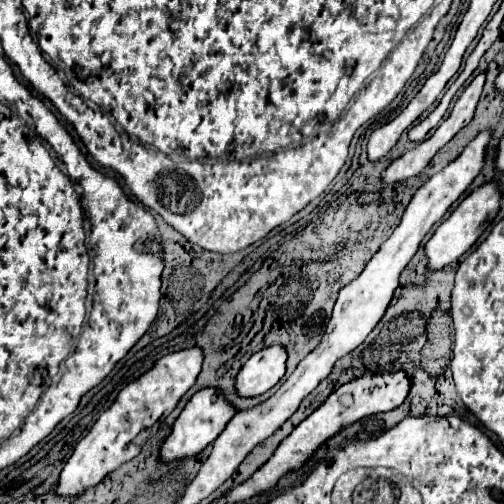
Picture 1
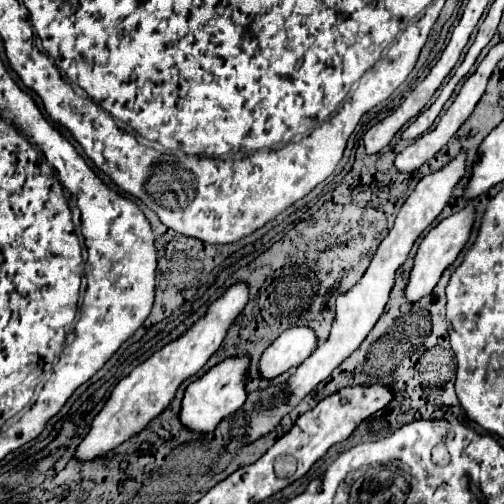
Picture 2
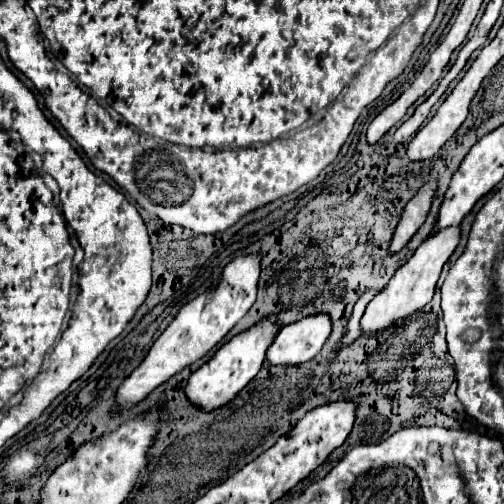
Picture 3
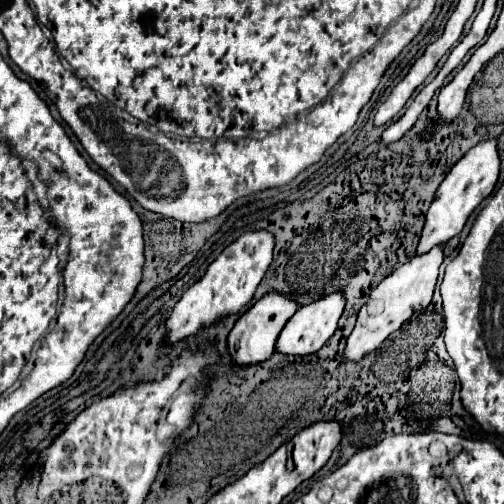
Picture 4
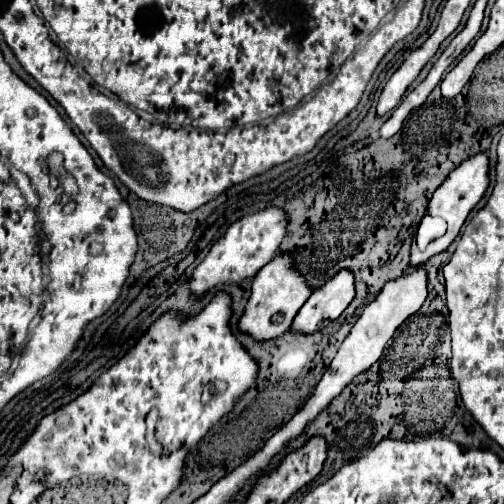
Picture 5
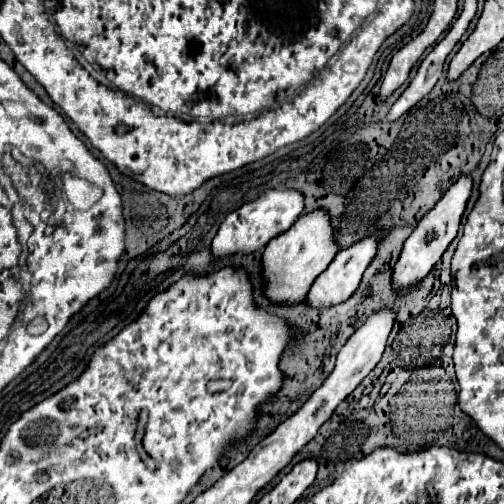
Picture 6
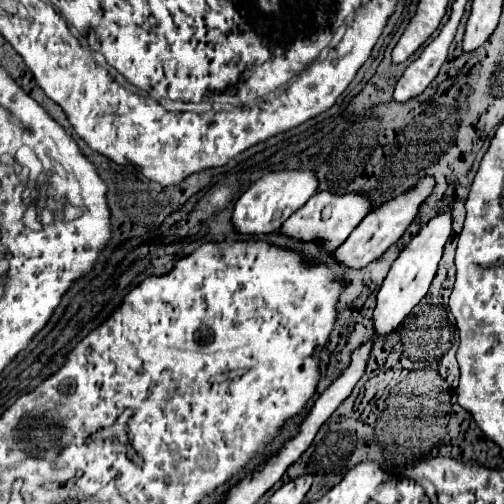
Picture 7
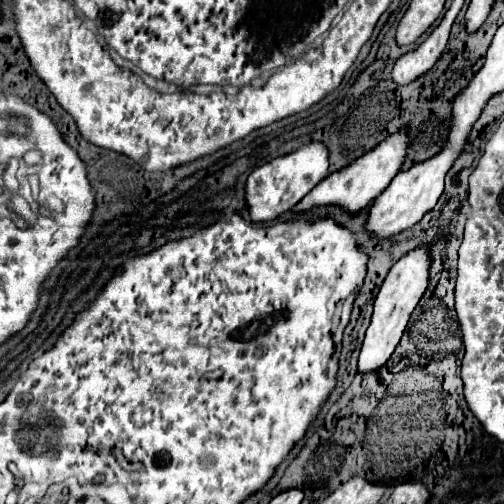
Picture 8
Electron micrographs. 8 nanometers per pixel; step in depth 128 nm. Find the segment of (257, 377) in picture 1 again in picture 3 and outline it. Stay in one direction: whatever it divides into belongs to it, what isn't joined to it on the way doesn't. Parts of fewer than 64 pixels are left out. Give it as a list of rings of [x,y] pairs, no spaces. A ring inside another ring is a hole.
[[[326,314],[308,316],[294,324],[284,326],[270,344],[266,358],[270,364],[302,364],[312,360],[320,348],[324,346],[326,338],[330,336],[332,324]]]

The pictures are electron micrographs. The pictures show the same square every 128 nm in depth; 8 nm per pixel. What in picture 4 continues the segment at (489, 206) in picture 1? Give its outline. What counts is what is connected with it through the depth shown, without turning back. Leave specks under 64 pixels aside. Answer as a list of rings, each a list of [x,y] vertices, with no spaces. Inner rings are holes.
[[[440,244],[426,254],[416,254],[414,258],[410,258],[406,264],[396,268],[390,276],[386,276],[370,292],[368,302],[362,306],[362,310],[358,314],[356,328],[352,330],[352,334],[348,338],[346,352],[344,352],[346,360],[350,360],[350,362],[362,360],[368,352],[376,350],[394,330],[398,330],[414,312],[420,312],[430,304],[442,260],[444,260],[444,246]]]

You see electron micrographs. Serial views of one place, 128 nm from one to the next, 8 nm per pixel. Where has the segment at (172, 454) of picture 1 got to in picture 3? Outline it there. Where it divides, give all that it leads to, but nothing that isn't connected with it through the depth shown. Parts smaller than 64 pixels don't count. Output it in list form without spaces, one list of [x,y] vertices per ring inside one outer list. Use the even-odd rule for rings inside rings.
[[[264,320],[262,324],[234,336],[230,342],[226,342],[222,348],[218,348],[218,352],[188,378],[184,394],[190,400],[190,404],[200,408],[202,412],[214,412],[216,408],[222,408],[228,402],[232,402],[234,396],[262,368],[262,362],[266,358],[266,350],[272,344],[276,332],[278,332],[278,326],[272,320]]]

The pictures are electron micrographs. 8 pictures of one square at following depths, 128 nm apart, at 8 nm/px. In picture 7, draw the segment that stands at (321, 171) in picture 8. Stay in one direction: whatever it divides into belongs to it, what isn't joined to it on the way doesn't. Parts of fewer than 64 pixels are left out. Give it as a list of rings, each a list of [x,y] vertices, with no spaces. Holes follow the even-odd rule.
[[[284,170],[284,172],[266,172],[258,182],[254,182],[236,202],[232,212],[232,226],[238,234],[270,234],[278,232],[284,220],[300,210],[306,200],[316,192],[318,180],[314,172],[308,170]]]

